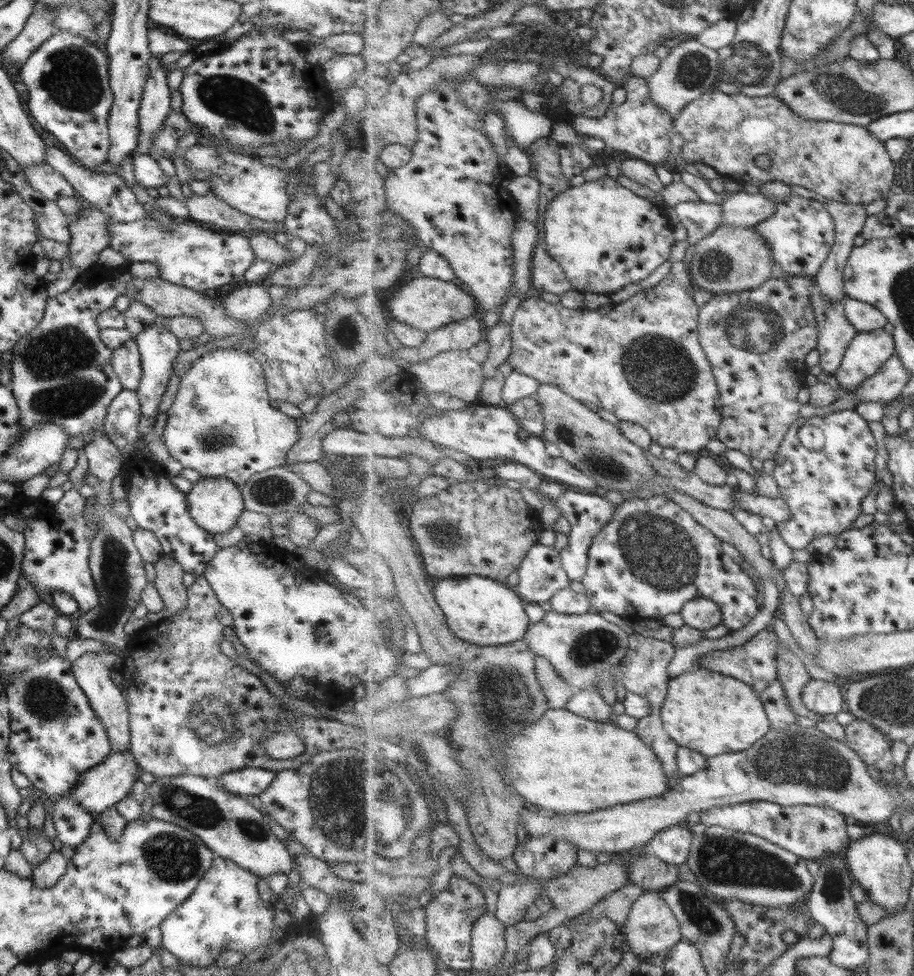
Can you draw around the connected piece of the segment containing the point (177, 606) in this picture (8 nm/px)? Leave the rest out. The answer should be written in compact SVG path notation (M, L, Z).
M165 556L154 563L155 579L153 584L157 594L163 602L163 610L167 612L168 620L173 614L181 612L187 602L186 587L181 583L183 570L181 566L171 558Z

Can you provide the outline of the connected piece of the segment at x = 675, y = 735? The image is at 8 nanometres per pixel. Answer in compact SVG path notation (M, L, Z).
M695 667L670 680L661 716L665 730L679 746L699 751L707 758L752 748L772 729L764 702L749 683Z

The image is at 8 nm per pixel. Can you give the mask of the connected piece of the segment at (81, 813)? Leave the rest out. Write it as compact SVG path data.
M69 795L49 802L52 808L52 822L56 837L63 846L76 848L90 834L90 826L94 823L89 813L70 800Z

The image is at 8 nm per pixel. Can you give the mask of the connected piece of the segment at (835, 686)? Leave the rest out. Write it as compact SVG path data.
M813 679L805 685L803 700L809 710L822 716L839 714L843 710L843 704L846 704L839 683Z

